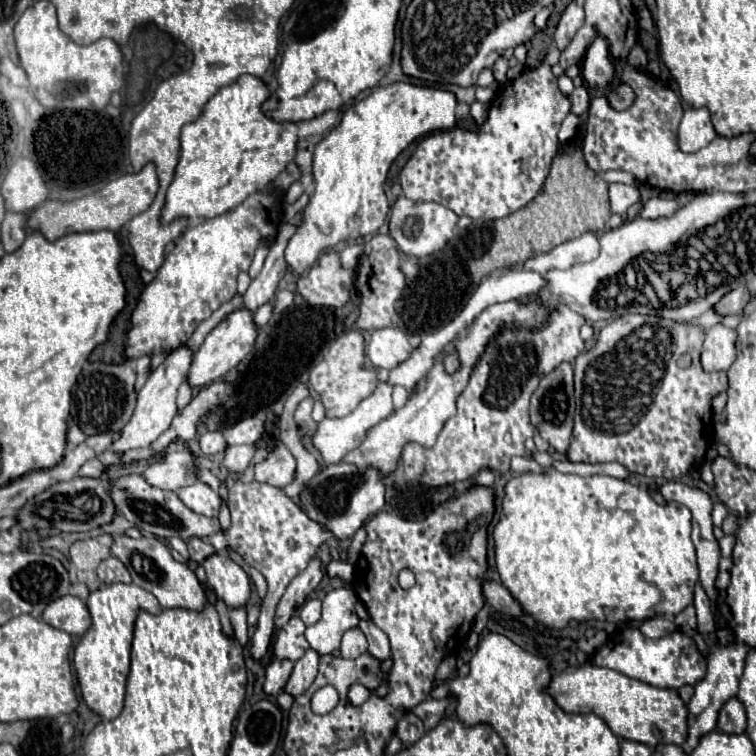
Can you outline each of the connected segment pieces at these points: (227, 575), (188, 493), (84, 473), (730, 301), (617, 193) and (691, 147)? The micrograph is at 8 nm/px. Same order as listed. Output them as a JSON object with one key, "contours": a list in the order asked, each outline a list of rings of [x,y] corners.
{"contours":[[[[225,553],[211,555],[203,561],[207,581],[215,589],[217,597],[223,599],[227,609],[245,607],[251,595],[251,581],[245,571],[233,563]]],[[[197,481],[195,485],[183,487],[177,491],[179,499],[195,513],[205,517],[217,517],[221,509],[221,497],[209,485]]],[[[89,459],[87,463],[81,465],[81,469],[77,471],[79,477],[95,477],[95,475],[101,475],[105,471],[105,465],[97,459]]],[[[737,287],[735,291],[727,293],[717,305],[715,309],[721,313],[721,315],[733,315],[733,313],[741,313],[743,307],[749,303],[749,293],[745,287]]],[[[611,183],[609,185],[609,199],[611,199],[611,211],[623,215],[633,203],[639,201],[639,189],[633,185]]],[[[687,107],[679,125],[679,147],[681,151],[695,153],[715,139],[715,127],[711,123],[711,113],[707,107],[693,109]]]]}

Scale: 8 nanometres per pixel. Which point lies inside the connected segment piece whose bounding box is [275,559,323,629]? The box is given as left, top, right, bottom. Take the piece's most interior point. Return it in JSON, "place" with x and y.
{"place":[305,583]}

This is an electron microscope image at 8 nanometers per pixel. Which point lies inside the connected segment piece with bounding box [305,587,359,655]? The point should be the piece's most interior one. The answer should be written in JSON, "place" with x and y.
{"place":[339,615]}

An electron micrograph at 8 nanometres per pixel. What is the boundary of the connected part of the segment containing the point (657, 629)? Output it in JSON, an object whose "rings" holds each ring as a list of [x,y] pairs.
{"rings":[[[653,617],[653,619],[647,619],[641,623],[639,631],[645,635],[645,637],[651,637],[651,639],[659,639],[663,635],[669,635],[671,631],[675,631],[675,623],[671,619],[665,619],[665,617]]]}

